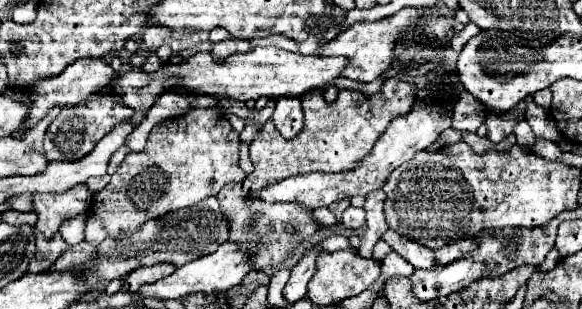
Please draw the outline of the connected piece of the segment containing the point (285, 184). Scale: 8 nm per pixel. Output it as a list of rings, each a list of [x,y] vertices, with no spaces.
[[[434,81],[428,83],[422,91],[418,91],[416,103],[412,105],[410,113],[404,117],[394,119],[384,135],[376,141],[374,151],[356,167],[350,171],[342,173],[308,173],[300,177],[288,177],[276,185],[264,187],[256,193],[250,193],[250,199],[262,199],[266,203],[298,203],[306,209],[318,209],[318,207],[328,207],[334,201],[340,201],[344,197],[354,197],[354,195],[368,195],[374,189],[382,189],[384,181],[388,175],[400,167],[402,163],[410,161],[418,151],[424,151],[428,145],[432,145],[442,131],[446,131],[452,123],[452,101],[442,99],[440,91],[448,89],[452,83],[444,81]]]

